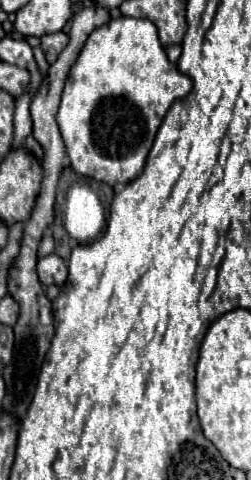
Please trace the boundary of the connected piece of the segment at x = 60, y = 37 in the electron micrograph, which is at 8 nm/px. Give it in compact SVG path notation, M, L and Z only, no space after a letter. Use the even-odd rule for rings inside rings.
M55 32L55 34L45 34L41 38L41 48L45 52L45 58L49 64L57 60L57 56L63 52L63 48L69 44L69 36L65 32ZM45 44L45 46L43 46Z

